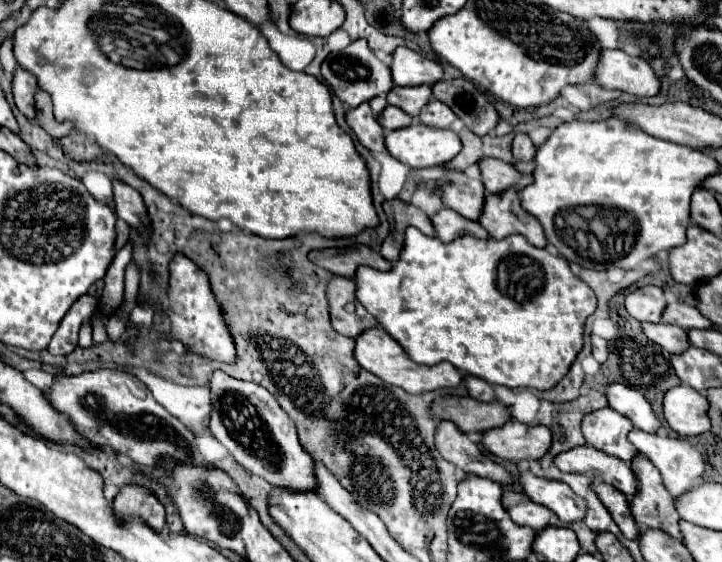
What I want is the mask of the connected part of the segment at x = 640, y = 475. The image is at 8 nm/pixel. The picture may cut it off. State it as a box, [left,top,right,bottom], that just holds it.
[629,454,681,540]

